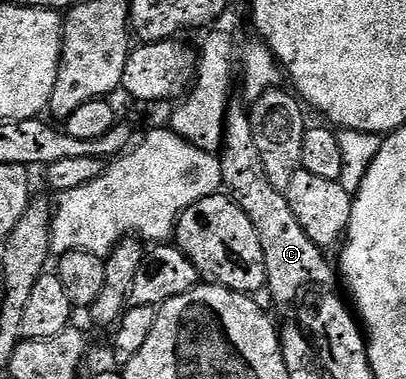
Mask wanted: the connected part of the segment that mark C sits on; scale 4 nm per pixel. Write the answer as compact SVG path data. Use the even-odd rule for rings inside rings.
M237 107L229 109L225 121L220 166L224 176L223 188L236 205L242 207L246 215L250 215L250 223L254 223L262 239L268 268L266 293L267 296L272 296L273 303L292 305L303 295L307 285L330 284L336 273L324 254L327 252L316 245L314 239L306 235L306 231L302 231L302 223L298 223L287 196L270 183L266 167L262 167L262 155L258 155L258 147L254 143L251 116Z

